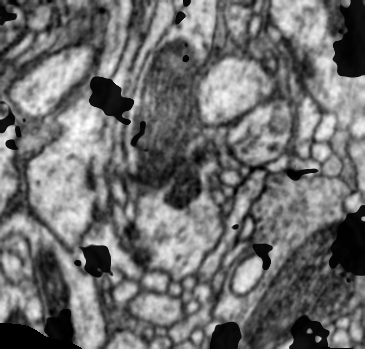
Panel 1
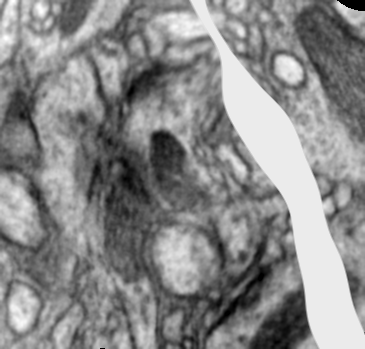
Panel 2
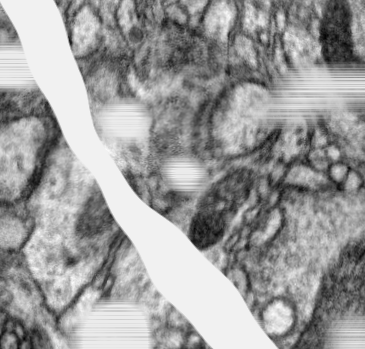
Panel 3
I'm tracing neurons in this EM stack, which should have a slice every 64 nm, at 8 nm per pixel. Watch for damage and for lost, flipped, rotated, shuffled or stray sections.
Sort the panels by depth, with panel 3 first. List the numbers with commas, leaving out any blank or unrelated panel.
3, 2, 1

